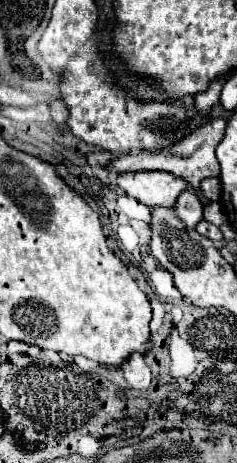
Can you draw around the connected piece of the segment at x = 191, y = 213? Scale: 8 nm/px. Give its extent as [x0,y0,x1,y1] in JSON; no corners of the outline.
[176,192,202,228]

